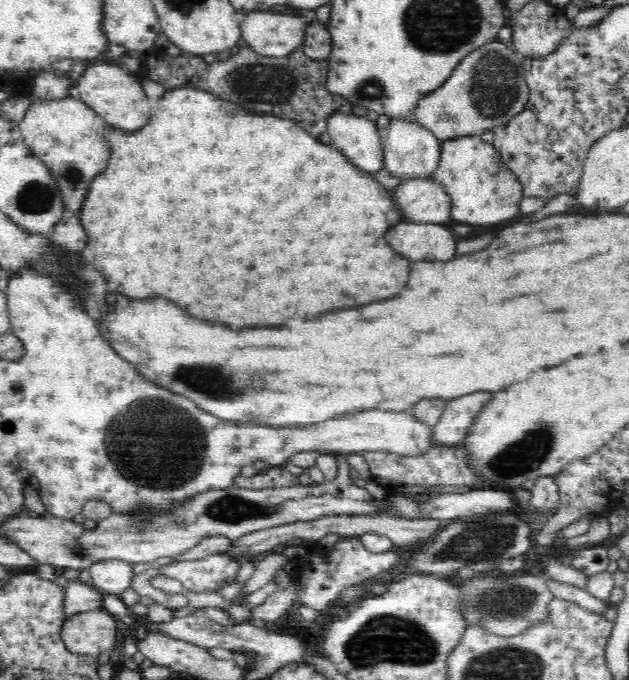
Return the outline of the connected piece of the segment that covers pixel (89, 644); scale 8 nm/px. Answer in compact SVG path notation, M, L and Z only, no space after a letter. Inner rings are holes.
M102 608L77 612L69 616L61 629L61 639L74 653L100 655L115 646L118 624Z

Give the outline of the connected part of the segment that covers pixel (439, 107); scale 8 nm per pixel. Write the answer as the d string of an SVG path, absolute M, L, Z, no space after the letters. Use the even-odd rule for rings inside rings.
M498 38L472 49L440 88L417 102L417 122L431 130L439 141L481 136L487 130L508 124L525 111L529 99L523 59Z

